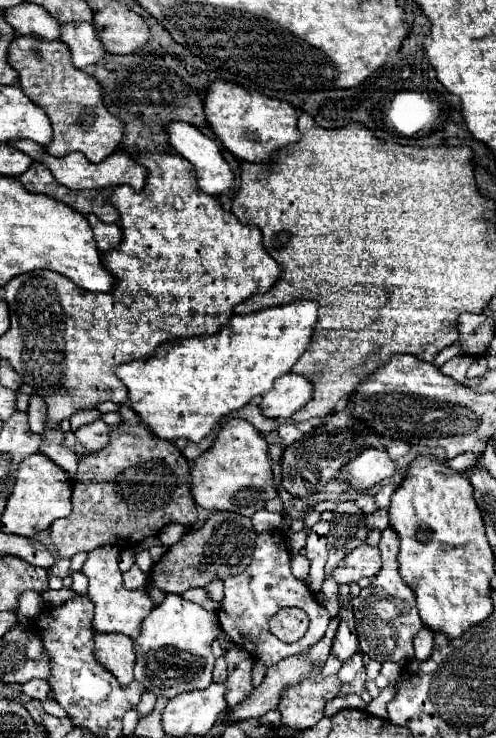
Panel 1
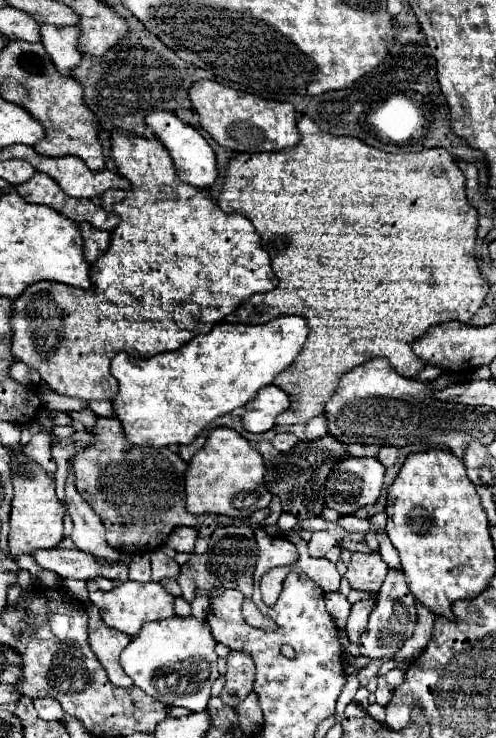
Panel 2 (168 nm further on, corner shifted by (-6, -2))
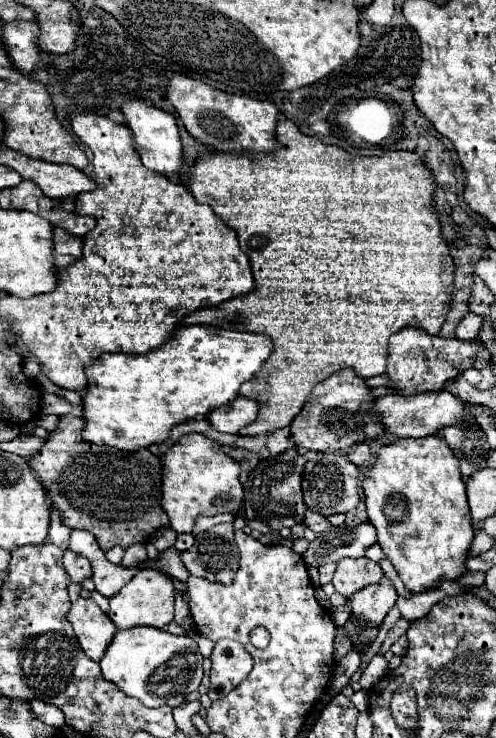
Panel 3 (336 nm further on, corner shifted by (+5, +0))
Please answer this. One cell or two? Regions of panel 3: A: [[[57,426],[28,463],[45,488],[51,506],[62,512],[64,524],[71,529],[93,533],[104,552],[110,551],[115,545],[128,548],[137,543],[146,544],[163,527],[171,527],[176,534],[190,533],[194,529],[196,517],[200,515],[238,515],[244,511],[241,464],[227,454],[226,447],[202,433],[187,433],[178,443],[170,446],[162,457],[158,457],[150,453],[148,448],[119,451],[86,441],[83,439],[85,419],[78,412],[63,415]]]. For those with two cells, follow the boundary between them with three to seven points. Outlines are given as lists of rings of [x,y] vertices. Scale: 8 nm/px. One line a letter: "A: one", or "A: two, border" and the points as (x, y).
A: two, border (162, 457), (160, 459), (162, 468), (161, 507), (167, 515), (168, 523), (171, 526)

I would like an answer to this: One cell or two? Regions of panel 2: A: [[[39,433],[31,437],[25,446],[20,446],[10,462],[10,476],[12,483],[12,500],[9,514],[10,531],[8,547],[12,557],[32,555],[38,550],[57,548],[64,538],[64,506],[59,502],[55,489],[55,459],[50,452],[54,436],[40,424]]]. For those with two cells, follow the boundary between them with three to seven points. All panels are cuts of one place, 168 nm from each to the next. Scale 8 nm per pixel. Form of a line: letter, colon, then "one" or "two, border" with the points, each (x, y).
A: two, border (19, 450), (33, 459), (54, 480)

